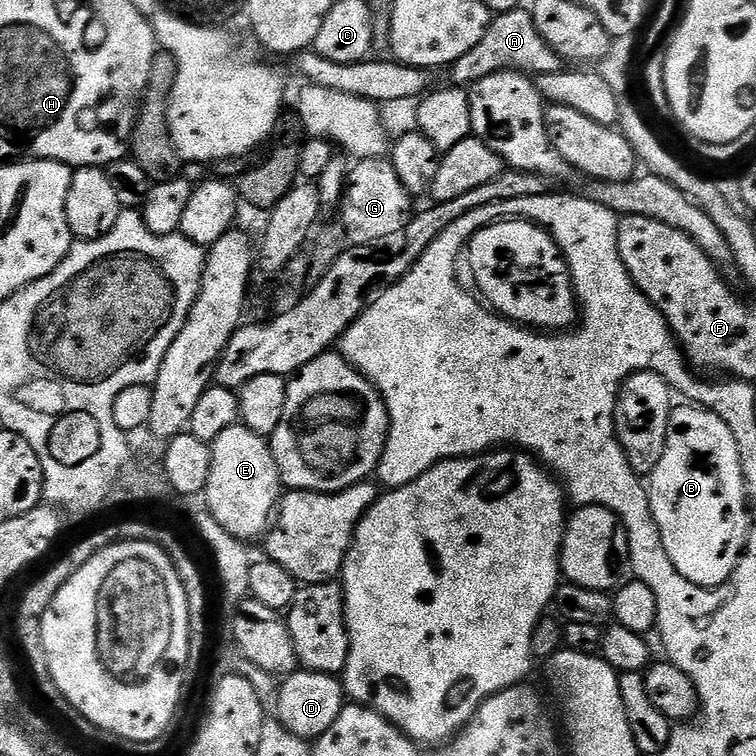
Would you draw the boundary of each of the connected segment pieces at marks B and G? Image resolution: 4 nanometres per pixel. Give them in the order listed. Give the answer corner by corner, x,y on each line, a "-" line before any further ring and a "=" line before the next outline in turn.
681,404
669,416
667,440
660,462
648,478
651,512
658,522
666,554
684,578
700,588
719,588
732,576
748,540
750,510
740,447
729,426
711,409
=
357,159
348,169
348,180
344,184
344,199
341,201
338,216
345,226
349,241
356,246
370,246
389,234
398,234
414,215
414,197
402,186
398,170
394,170
391,159

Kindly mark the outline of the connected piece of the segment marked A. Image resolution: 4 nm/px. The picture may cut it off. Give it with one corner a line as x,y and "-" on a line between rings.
521,6
509,12
493,15
488,21
486,34
482,34
482,39
471,50
466,50
462,58
458,58
451,64
450,73
452,72
453,85
471,86
477,80
498,72
511,70
537,77
542,74
562,72
565,68
566,62
552,49
550,42
542,38
531,11

